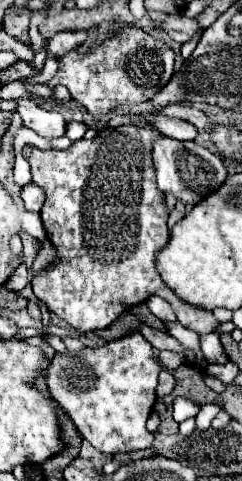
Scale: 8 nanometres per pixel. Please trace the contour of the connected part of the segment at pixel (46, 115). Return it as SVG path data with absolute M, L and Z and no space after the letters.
M16 98L16 110L24 120L24 126L32 128L44 138L58 138L66 132L66 118L56 110L44 110L36 102L26 98Z

